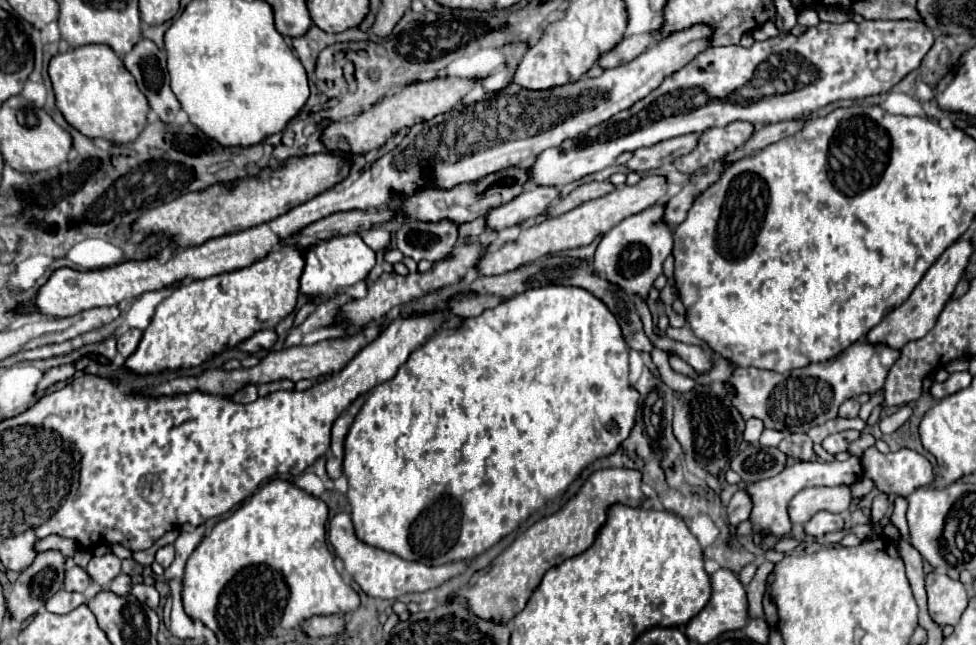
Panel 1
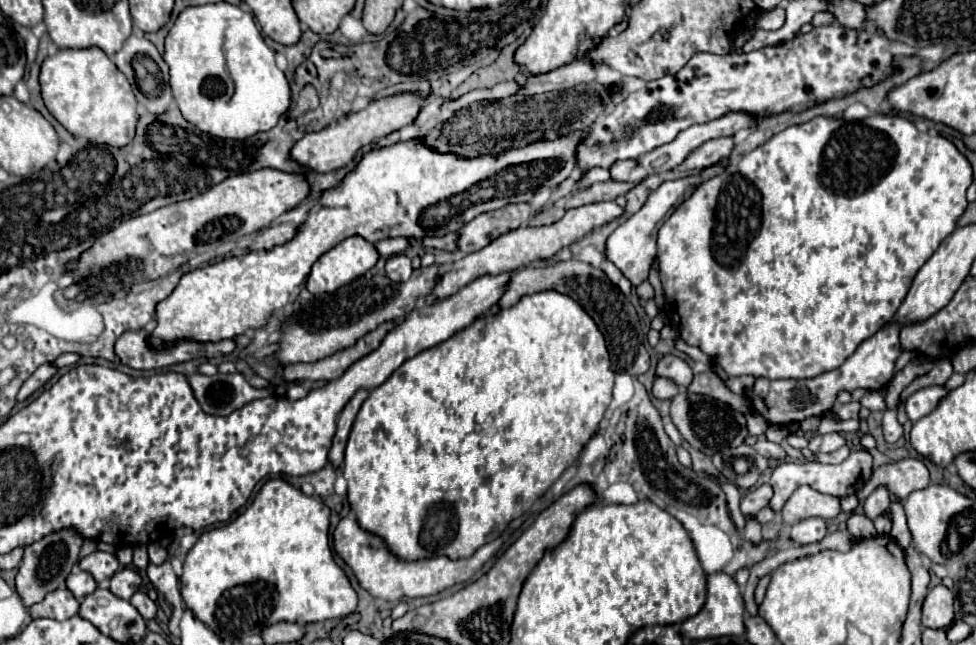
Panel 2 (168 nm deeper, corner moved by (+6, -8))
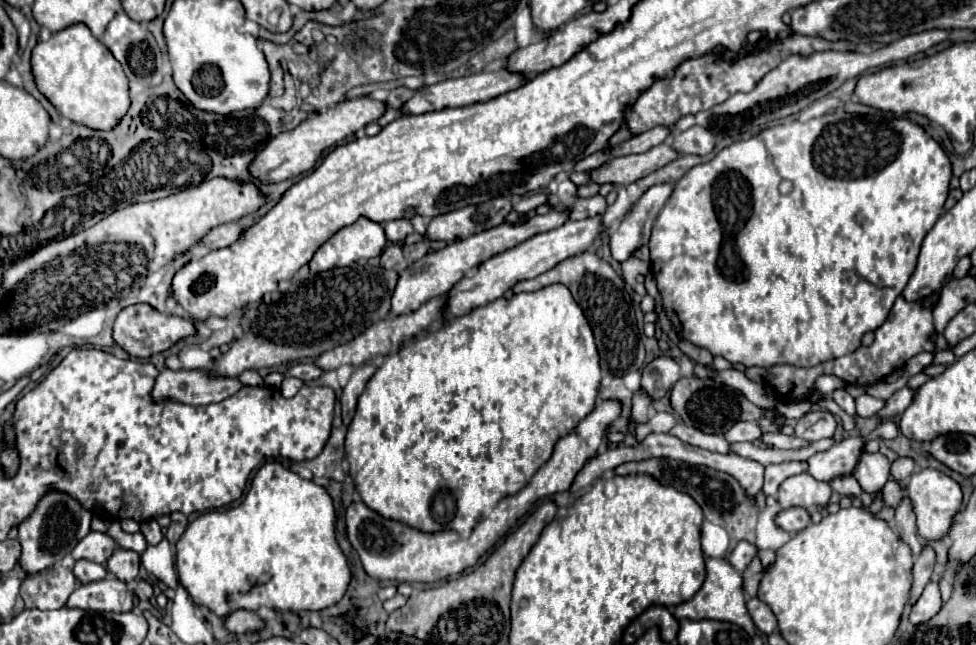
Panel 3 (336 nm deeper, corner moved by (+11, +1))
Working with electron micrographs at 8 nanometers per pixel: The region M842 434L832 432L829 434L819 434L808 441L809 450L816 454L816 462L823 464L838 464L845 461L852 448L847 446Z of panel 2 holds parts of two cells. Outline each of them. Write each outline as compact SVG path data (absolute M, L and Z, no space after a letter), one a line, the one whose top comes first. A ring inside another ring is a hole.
M836 432L819 434L818 437L814 437L808 441L808 447L815 454L826 454L840 449L840 447L844 447L847 440L842 434Z
M846 444L844 447L840 447L840 449L836 449L831 453L816 454L816 462L821 462L823 464L842 463L842 461L845 461L845 459L849 457L849 454L851 454L852 450L853 449Z

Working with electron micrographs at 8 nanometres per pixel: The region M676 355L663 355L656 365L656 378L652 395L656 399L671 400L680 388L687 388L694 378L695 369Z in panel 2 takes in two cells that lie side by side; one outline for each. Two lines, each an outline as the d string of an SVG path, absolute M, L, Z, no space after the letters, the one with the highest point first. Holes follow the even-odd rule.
M663 355L656 365L656 376L672 379L680 388L687 388L694 378L695 369L676 355Z
M656 376L654 381L654 385L652 386L652 395L656 399L671 400L671 398L677 395L680 391L680 387L678 387L672 379L668 379L667 377Z

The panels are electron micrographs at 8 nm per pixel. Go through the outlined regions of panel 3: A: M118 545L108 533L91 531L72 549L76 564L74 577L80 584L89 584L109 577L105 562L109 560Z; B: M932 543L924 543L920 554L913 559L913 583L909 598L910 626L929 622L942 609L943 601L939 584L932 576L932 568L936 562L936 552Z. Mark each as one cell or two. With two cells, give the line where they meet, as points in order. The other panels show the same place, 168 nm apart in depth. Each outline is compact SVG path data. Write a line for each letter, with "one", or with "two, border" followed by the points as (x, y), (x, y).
A: two, border (76, 561), (84, 558), (104, 565)
B: two, border (932, 578), (923, 587), (917, 599), (910, 605)

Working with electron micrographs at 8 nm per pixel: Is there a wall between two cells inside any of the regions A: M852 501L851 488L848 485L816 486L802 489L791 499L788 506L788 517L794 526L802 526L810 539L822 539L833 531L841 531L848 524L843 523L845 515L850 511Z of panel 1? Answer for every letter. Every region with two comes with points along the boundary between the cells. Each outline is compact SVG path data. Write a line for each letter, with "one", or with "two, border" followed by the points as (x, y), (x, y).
A: two, border (844, 515), (823, 509), (817, 511), (801, 525)

